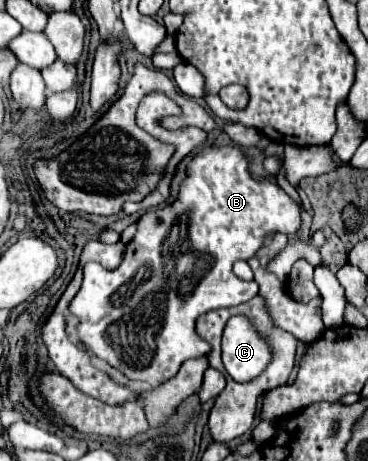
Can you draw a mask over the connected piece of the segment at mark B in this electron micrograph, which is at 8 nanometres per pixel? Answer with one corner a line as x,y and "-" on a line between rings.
222,145
222,147
206,147
202,151
198,151
194,155
194,159
190,161
188,165
188,171
186,171
186,179
182,181
180,185
180,191
178,191
178,197
172,205
168,207
162,207
162,209
154,209
154,211
148,211
144,213
138,221
136,221
136,235
134,239
126,245
126,253
124,253
124,261
120,263
118,269
114,271
108,271
108,269
102,269
102,265
98,263
86,263
84,265
84,281
82,281
82,287
80,291
76,293
76,297
70,301
70,307
68,311
78,319
78,327
76,327
76,333
78,333
78,341
82,341
96,357
108,361
112,367
120,369
128,379
136,379
136,381
144,381
148,383
150,387
158,387
162,383
166,383
170,377
174,377
180,369
180,365
186,361
186,359
194,359
194,357
202,357
202,355
208,355
210,353
210,343
204,343
204,339
196,333
196,319
208,311
214,311
214,309
222,309
222,307
236,307
240,303
246,303
250,301
254,295
258,295
258,285
256,283
244,283
242,279
234,277
232,273
232,265
236,261
248,261
252,259
258,249
262,247
264,239
272,233
284,233
284,235
296,235
296,231
300,229
300,203
296,199
292,199
282,187
278,185
272,185
270,181
256,181
250,171
248,171
248,163
246,163
246,155
240,147
236,145

